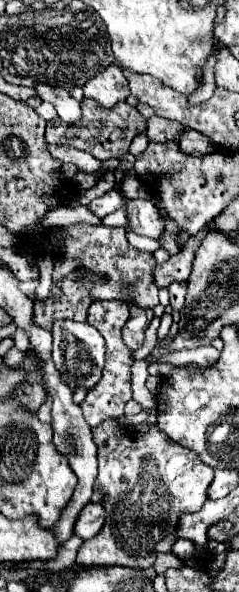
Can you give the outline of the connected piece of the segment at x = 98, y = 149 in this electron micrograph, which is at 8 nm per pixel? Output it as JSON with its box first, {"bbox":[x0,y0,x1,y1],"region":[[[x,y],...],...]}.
{"bbox":[46,99,146,161],"region":[[[82,99],[80,107],[82,107],[82,119],[78,123],[68,125],[60,117],[46,123],[46,141],[48,143],[66,143],[80,151],[90,153],[92,157],[96,157],[100,161],[106,161],[112,157],[126,155],[132,139],[140,133],[146,133],[146,119],[138,113],[136,107],[130,107],[128,103],[116,105],[114,109],[98,109],[98,105],[94,105],[94,101]]]}

